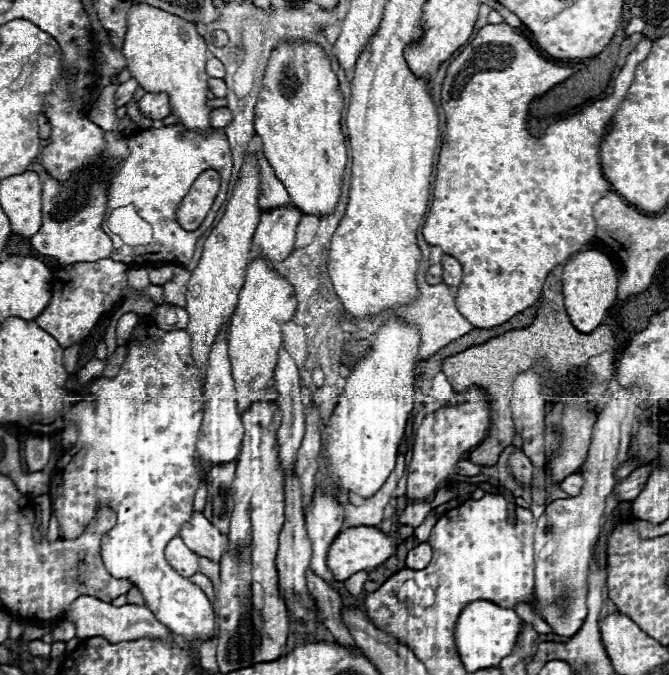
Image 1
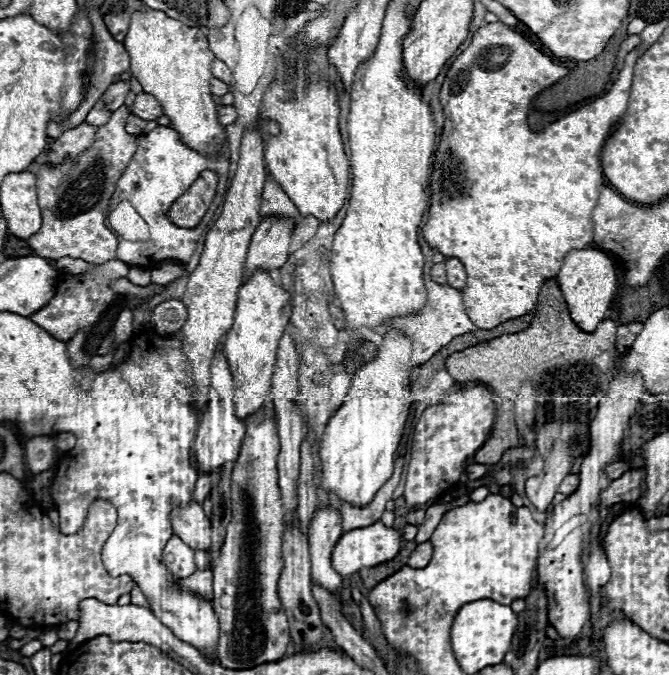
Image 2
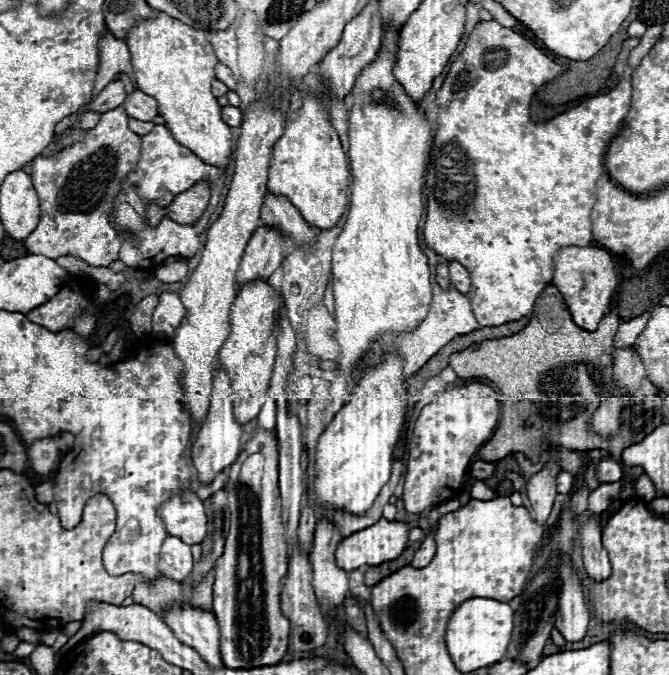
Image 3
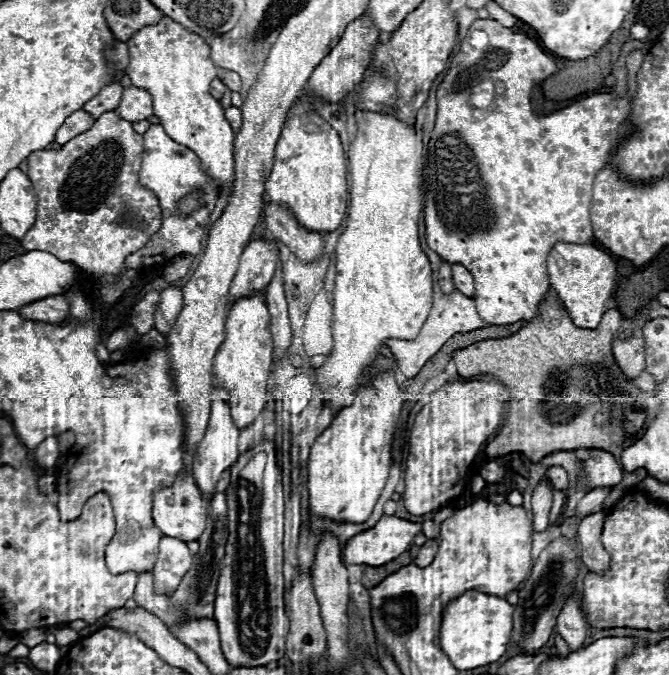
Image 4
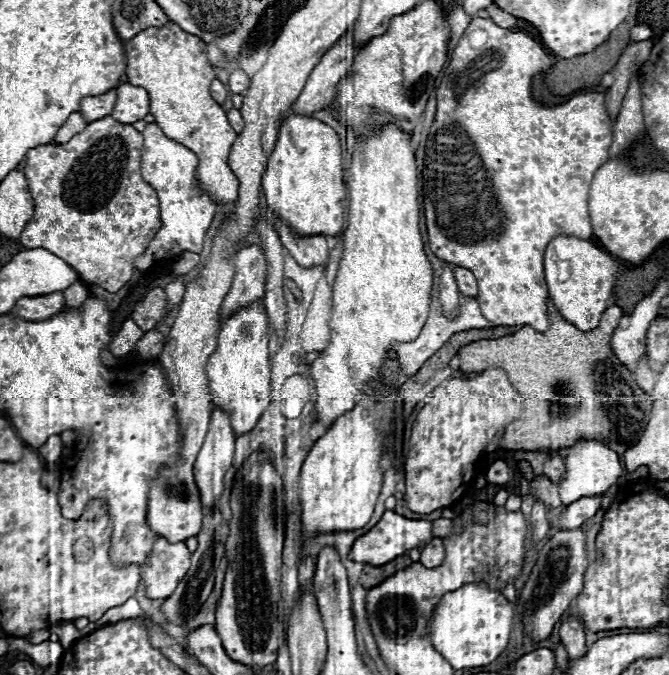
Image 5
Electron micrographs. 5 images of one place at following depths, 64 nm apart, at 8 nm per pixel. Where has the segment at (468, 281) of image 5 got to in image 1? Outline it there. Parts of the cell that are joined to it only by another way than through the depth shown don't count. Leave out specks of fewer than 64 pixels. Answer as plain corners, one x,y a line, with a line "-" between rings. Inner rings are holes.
444,256
442,258
442,268
444,268
444,284
458,288
462,282
462,266
456,258
452,256

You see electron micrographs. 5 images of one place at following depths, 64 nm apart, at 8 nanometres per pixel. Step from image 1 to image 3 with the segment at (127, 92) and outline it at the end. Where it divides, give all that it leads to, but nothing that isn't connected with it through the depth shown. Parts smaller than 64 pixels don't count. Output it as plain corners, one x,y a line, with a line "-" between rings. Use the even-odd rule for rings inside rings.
110,82
90,104
88,104
88,110
92,112
108,112
108,110
114,110
118,108
126,98
126,92
124,92
124,84
122,82

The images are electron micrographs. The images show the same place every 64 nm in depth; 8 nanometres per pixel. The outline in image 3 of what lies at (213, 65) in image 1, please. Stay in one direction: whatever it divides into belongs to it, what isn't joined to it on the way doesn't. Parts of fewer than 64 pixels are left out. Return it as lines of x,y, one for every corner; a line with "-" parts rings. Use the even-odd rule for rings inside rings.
218,64
218,66
216,66
216,78
218,78
220,82
224,82
230,90
236,90
236,78
234,78
234,74
230,72
230,68

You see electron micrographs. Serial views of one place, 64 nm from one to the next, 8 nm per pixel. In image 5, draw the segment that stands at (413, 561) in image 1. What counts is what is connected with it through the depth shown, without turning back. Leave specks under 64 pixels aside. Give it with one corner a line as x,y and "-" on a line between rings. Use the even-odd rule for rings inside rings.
434,538
430,544
424,546
422,556
420,556
420,562
422,562
426,568
438,568
438,566
442,566
444,556
446,556
446,554
444,554
442,538

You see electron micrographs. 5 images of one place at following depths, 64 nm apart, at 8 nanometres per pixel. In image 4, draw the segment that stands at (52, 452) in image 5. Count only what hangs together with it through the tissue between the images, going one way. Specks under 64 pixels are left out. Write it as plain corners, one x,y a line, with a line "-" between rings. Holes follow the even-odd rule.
56,436
46,438
46,440
34,450
36,464
38,464
40,468
44,468
44,470
52,468
52,466
56,464
58,456
60,456
60,450
58,450
58,440
56,440

